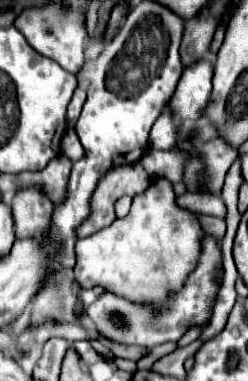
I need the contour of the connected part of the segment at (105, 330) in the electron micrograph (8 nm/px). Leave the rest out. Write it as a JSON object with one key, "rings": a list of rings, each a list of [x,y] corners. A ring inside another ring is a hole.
{"rings":[[[206,236],[202,242],[202,256],[200,256],[198,268],[190,274],[184,288],[170,296],[170,302],[166,304],[164,312],[156,314],[152,306],[132,304],[120,296],[104,292],[94,304],[86,308],[86,314],[94,320],[98,332],[114,342],[138,344],[138,346],[156,346],[156,344],[164,344],[170,340],[178,342],[190,326],[204,324],[210,318],[214,302],[216,302],[216,294],[218,294],[218,284],[214,282],[214,278],[216,278],[216,268],[220,264],[222,264],[220,244],[214,236]]]}

